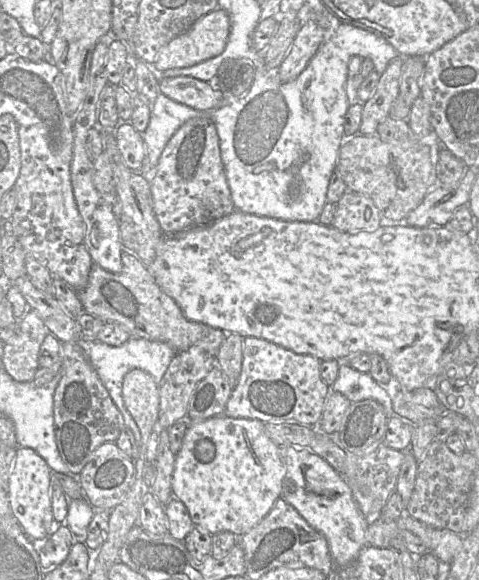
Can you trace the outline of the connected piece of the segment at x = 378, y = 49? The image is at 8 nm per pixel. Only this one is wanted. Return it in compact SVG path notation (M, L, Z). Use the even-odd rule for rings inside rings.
M340 23L339 26L336 28L334 34L329 37L319 48L317 53L313 56L310 60L306 68L301 72L301 74L294 79L293 81L283 83L280 81L278 77L278 69L270 70L267 69L264 63L263 52L258 52L254 49L252 44L248 44L246 48L246 52L248 53L248 58L254 67L255 67L255 77L254 81L251 85L251 89L249 93L240 99L237 100L227 100L223 105L220 107L210 111L210 112L203 112L191 108L187 105L181 104L176 102L169 97L165 96L164 94L159 93L154 103L151 105L151 116L148 127L142 133L143 140L145 143L146 149L146 157L143 161L141 168L139 169L139 173L142 174L147 180L150 179L151 174L157 167L159 162L160 156L168 143L171 137L175 134L175 132L188 120L197 117L209 117L215 124L217 129L217 134L220 140L220 152L222 161L224 164L226 177L228 181L228 185L231 191L232 201L235 210L249 214L255 215L259 217L266 217L270 219L275 219L278 221L286 221L286 222L302 222L302 223L309 223L317 221L320 216L321 211L323 210L327 201L327 189L329 185L329 181L331 178L332 173L335 171L339 150L341 147L341 142L344 137L344 123L345 123L345 116L347 110L350 106L350 101L346 92L346 84L348 81L348 65L353 56L360 56L362 58L370 58L374 64L374 70L376 70L380 75L386 70L387 66L391 62L392 59L397 57L399 54L395 50L395 48L383 37L378 36L370 31L367 31L362 28L358 28L351 24Z

